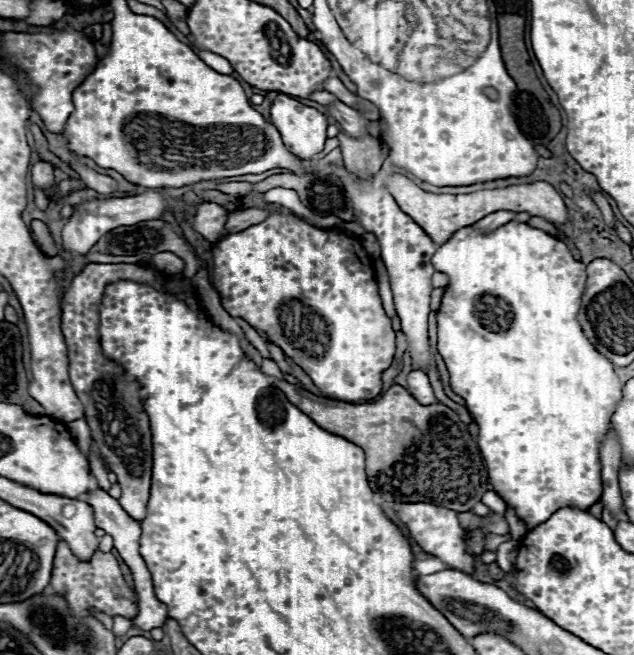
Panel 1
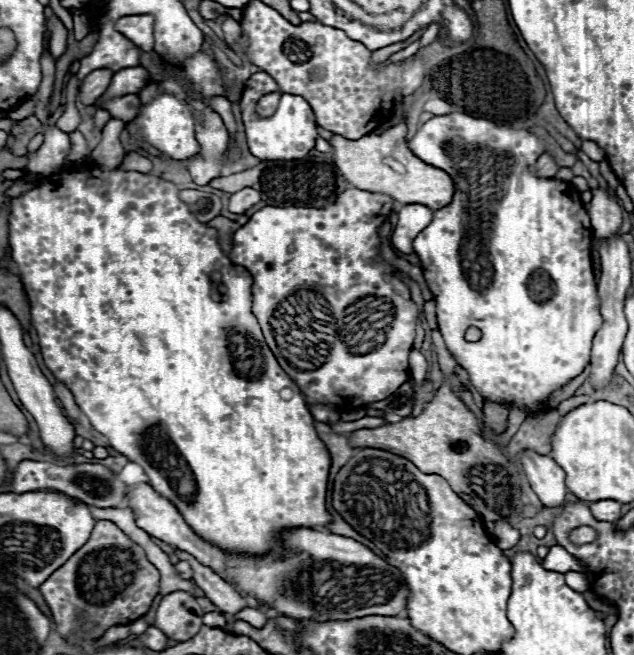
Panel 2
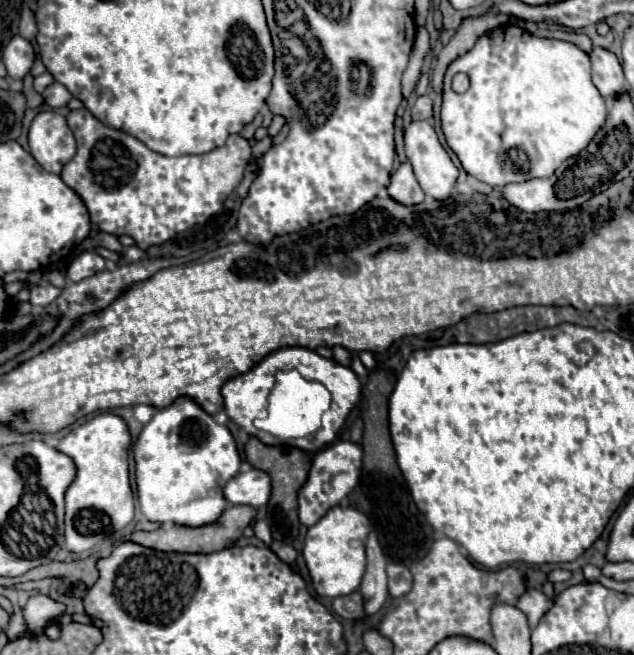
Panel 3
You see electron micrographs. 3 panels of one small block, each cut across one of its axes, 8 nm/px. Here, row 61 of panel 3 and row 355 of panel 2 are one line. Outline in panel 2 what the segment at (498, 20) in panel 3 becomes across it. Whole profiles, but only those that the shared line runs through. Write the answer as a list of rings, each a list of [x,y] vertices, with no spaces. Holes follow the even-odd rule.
[[[438,330],[432,332],[432,342],[434,342],[434,348],[436,348],[436,356],[438,356],[438,364],[440,364],[440,370],[444,372],[446,378],[452,378],[454,376],[454,368],[458,366],[458,362],[454,360],[454,356],[450,354],[450,350],[446,348],[442,336]]]

